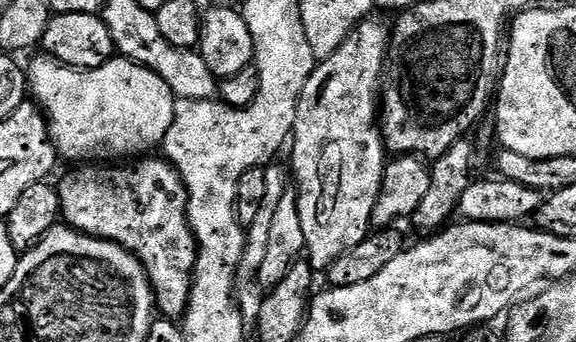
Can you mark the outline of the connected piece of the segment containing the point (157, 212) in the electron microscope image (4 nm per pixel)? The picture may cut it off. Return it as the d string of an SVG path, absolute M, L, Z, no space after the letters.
M143 156L126 164L80 165L75 168L80 170L65 175L63 183L58 183L59 209L62 221L71 229L116 242L136 254L157 291L158 313L179 320L186 315L191 300L197 259L195 234L187 215L187 186L166 157L151 157L155 156Z

